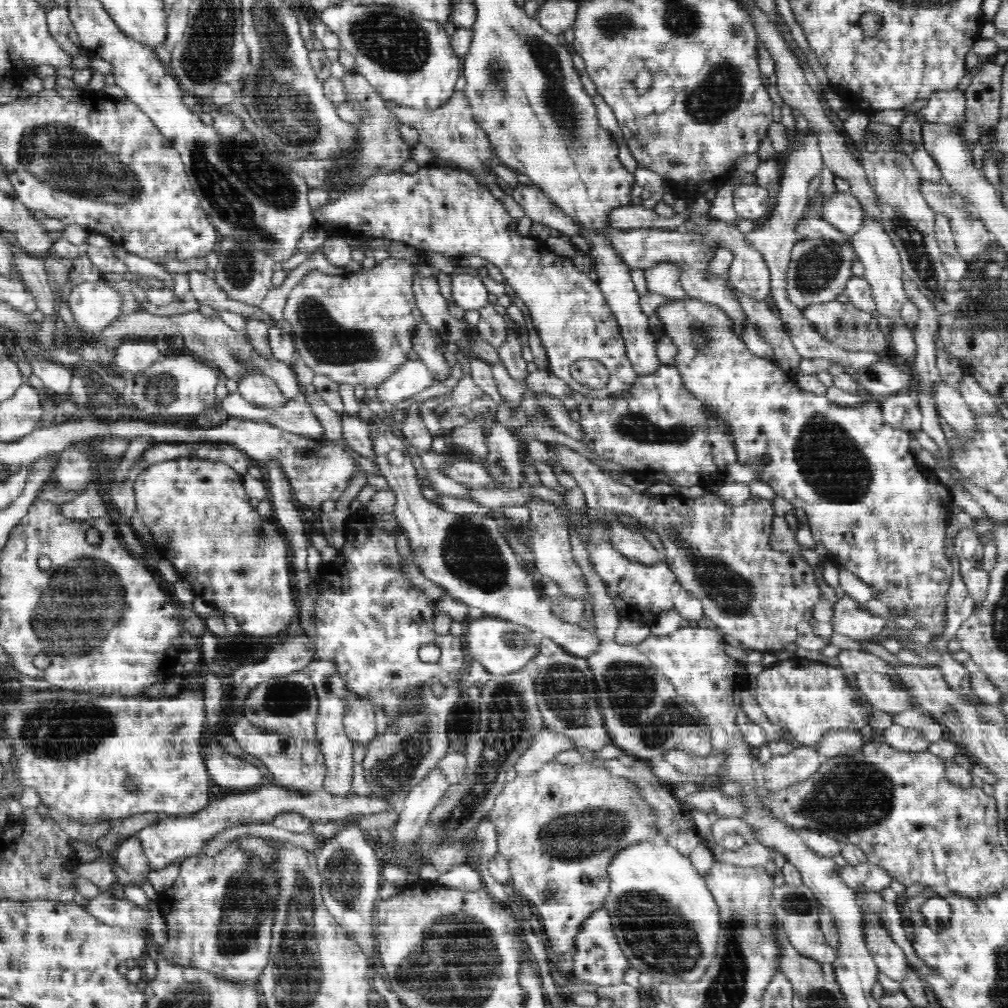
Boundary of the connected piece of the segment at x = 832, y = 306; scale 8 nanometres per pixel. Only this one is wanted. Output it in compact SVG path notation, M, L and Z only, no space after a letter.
M824 302L822 304L811 304L802 310L802 315L810 322L810 325L826 337L832 344L837 344L844 350L850 352L873 352L874 354L885 354L888 352L888 340L886 334L880 332L876 319L870 314L856 308L853 304L847 302Z

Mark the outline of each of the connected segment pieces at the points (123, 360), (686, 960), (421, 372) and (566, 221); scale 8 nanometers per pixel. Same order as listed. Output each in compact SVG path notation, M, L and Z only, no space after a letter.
M126 339L115 348L112 365L119 372L129 375L143 371L161 356L152 340Z
M660 833L644 843L621 848L608 868L609 895L604 907L608 911L620 949L629 964L642 973L648 972L658 986L660 982L698 982L716 952L716 936L720 932L719 910L705 877L671 842Z
M408 359L398 367L381 385L376 387L382 409L392 410L406 398L434 386L434 375L420 360Z
M518 184L516 188L510 189L510 194L533 222L556 229L570 239L573 236L583 236L579 231L579 225L561 212L560 208L557 208L552 200L536 186Z

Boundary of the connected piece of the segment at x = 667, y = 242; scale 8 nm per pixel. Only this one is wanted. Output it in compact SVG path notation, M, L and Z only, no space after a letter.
M610 228L606 232L606 237L610 238L610 245L614 245L618 256L631 269L651 268L656 264L672 262L682 268L680 280L683 289L688 297L706 301L719 306L723 312L732 320L745 323L746 314L742 311L740 300L737 300L736 292L731 282L729 282L728 271L724 273L709 272L710 263L713 262L712 250L715 246L707 244L701 233L688 233L688 231L676 232L676 230L648 230L648 228L638 228L631 230L619 230Z

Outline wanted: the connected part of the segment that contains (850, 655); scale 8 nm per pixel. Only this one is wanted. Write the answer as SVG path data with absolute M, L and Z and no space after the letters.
M842 649L842 652L836 656L840 667L842 669L851 670L853 673L868 672L868 673L882 673L888 677L892 676L897 684L900 684L898 675L894 673L891 664L884 662L880 658L866 652L855 649Z

